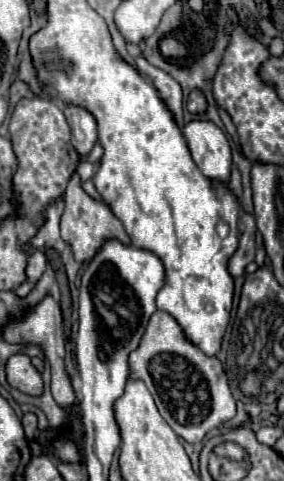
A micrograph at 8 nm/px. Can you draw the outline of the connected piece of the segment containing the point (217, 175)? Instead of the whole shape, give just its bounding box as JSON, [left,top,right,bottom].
[183,119,231,181]

